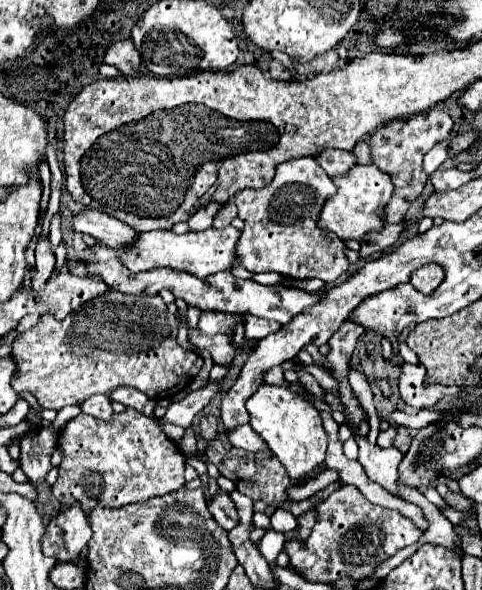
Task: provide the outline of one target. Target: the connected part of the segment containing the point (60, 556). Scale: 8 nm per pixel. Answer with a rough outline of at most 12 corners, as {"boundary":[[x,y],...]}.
{"boundary":[[80,505],[60,511],[46,527],[42,551],[70,563],[92,529]]}

